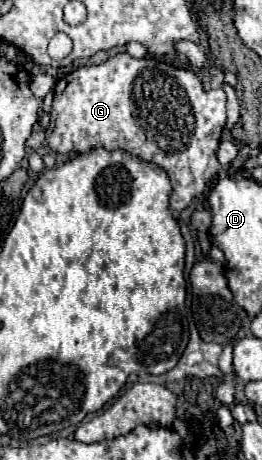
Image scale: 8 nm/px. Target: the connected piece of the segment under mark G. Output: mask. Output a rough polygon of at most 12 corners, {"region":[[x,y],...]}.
{"region":[[119,53],[55,85],[47,145],[125,149],[183,211],[221,169],[225,97]]}

